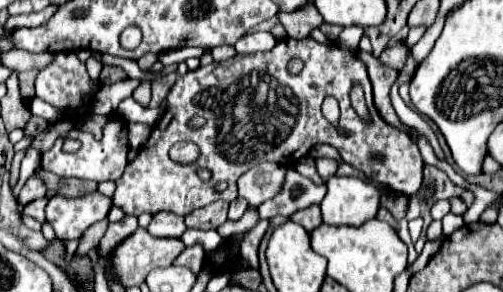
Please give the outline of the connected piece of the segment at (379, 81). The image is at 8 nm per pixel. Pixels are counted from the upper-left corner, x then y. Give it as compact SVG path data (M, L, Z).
M361 52L359 56L361 56L363 62L367 64L367 72L369 72L369 78L371 78L371 84L373 84L373 100L375 100L375 108L377 108L379 116L381 116L389 126L397 126L397 128L401 128L403 132L407 132L413 140L417 140L417 138L411 134L409 126L405 126L405 124L399 120L399 116L395 114L395 108L393 108L393 104L391 104L391 86L395 84L397 76L399 76L397 70L385 66L379 58L375 58L375 56L369 54L369 52Z

